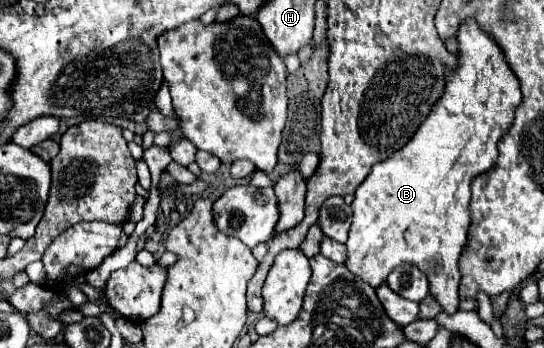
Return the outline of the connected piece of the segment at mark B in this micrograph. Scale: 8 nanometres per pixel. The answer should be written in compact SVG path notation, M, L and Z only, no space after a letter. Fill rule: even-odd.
M469 19L459 27L459 69L451 71L447 77L445 97L437 103L433 115L425 119L425 125L413 135L413 141L393 157L379 165L373 165L371 173L355 191L353 201L353 223L347 239L347 259L345 267L371 287L385 283L387 275L401 263L417 265L429 279L431 297L441 305L447 315L459 311L459 283L461 269L459 257L467 241L467 229L471 223L469 199L471 199L471 179L483 171L489 171L497 157L497 141L511 127L515 107L521 103L519 81L509 69L501 49L489 39L481 27Z

